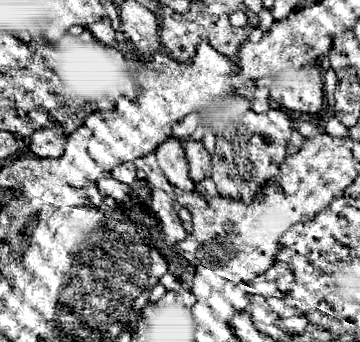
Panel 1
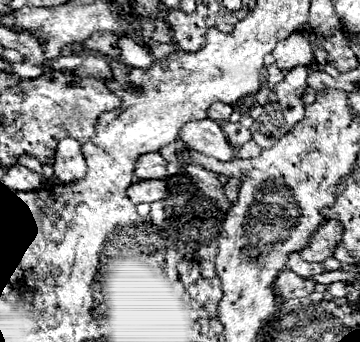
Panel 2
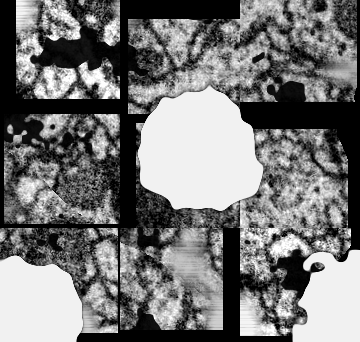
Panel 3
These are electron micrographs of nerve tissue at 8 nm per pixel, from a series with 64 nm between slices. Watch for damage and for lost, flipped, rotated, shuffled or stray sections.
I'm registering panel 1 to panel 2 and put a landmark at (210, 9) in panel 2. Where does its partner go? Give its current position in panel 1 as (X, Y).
(209, 17)

